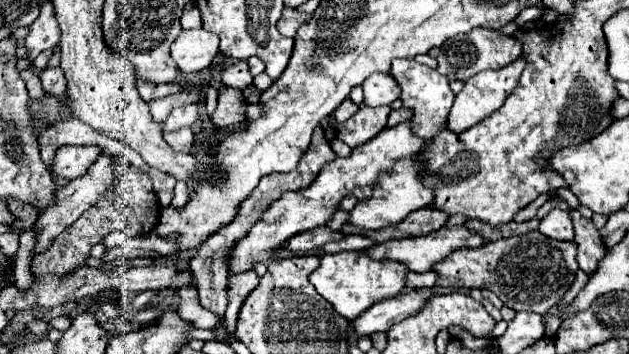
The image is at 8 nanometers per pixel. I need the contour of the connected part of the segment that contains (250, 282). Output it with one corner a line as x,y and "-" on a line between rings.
254,269
246,273
238,273
232,279
228,279
228,309
226,309
226,321
228,321
228,331
236,325
236,315
240,313
240,307
248,293
256,289
258,285
258,275

